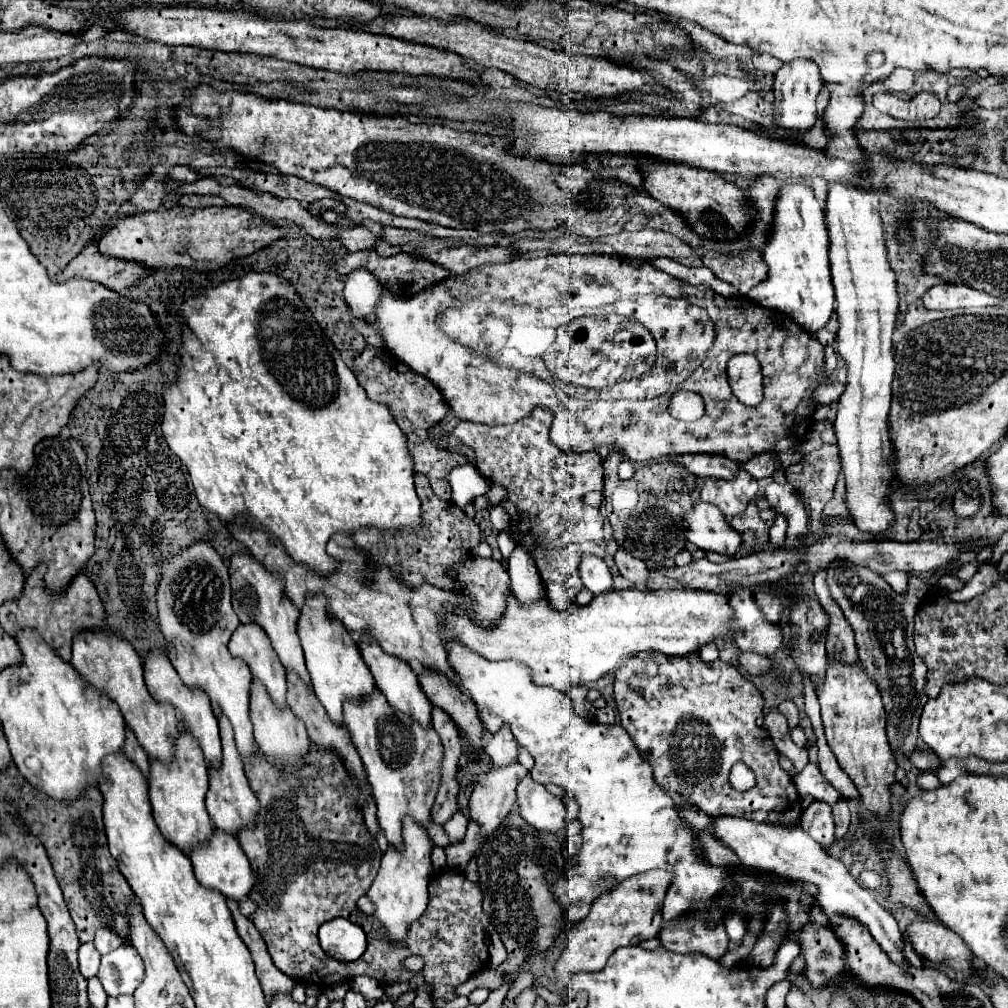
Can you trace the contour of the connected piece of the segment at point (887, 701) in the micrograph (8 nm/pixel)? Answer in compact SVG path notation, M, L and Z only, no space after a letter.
M844 565L830 567L826 585L832 599L840 605L846 621L854 629L862 669L878 685L878 691L882 695L888 719L886 733L890 747L894 753L908 759L914 751L918 751L918 719L924 703L928 701L928 695L924 693L926 665L918 657L912 641L914 613L918 611L918 605L928 591L928 581L910 575L908 589L904 593L896 593L880 575L872 573L870 569Z

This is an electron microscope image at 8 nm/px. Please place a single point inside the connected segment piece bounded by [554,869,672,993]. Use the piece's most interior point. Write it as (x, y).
(633, 911)

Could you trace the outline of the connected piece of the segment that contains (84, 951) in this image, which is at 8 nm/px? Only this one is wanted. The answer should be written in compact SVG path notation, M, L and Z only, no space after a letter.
M84 943L78 949L78 963L80 963L80 973L84 975L84 979L90 979L98 973L98 965L100 965L100 953L94 949L92 943Z

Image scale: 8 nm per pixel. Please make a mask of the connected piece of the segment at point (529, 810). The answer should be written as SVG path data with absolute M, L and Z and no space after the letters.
M519 745L518 761L526 767L528 775L518 783L518 815L534 829L562 837L566 831L566 809L564 803L548 793L544 785L536 783L530 776L534 759L528 751Z

